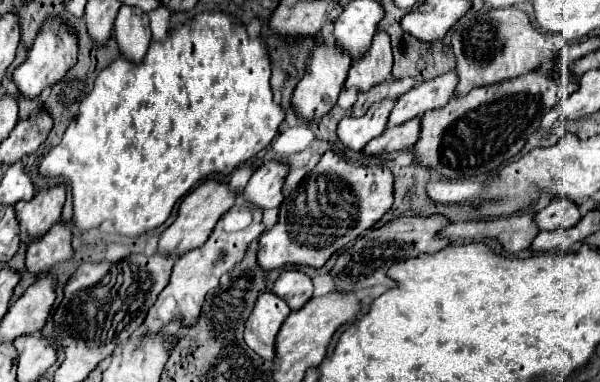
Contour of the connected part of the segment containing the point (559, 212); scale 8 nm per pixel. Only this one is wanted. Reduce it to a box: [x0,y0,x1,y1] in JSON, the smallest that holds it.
[534,198,582,230]

